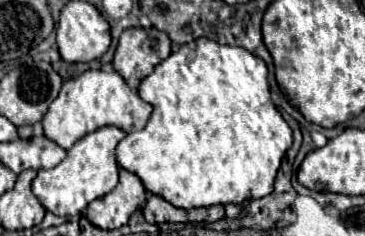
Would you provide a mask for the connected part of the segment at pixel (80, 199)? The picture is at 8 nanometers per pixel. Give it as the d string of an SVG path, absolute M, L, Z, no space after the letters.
M103 126L81 140L75 142L71 150L67 150L67 158L51 170L39 170L33 180L33 194L45 206L45 210L57 216L73 216L81 214L89 202L105 196L117 186L119 166L115 162L115 146L125 136L125 132L117 126Z

